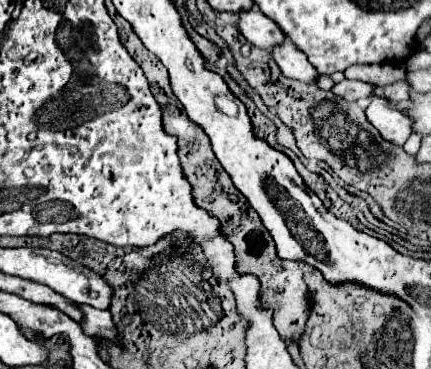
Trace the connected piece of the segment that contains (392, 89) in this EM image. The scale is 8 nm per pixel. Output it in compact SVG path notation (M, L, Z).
M398 81L398 83L392 83L392 85L388 85L388 87L378 87L378 89L374 91L374 95L390 97L390 101L396 101L400 107L404 107L404 105L406 105L406 99L410 97L410 91L412 91L410 83Z

